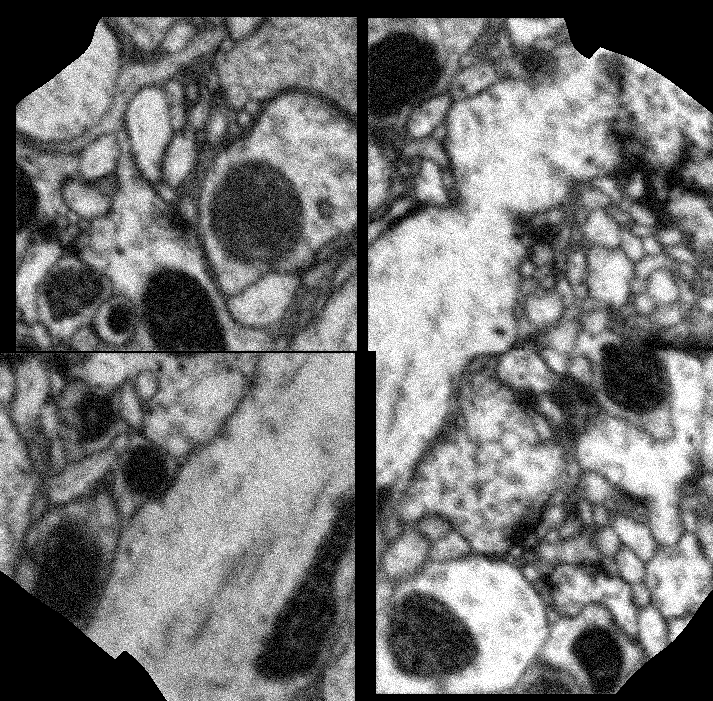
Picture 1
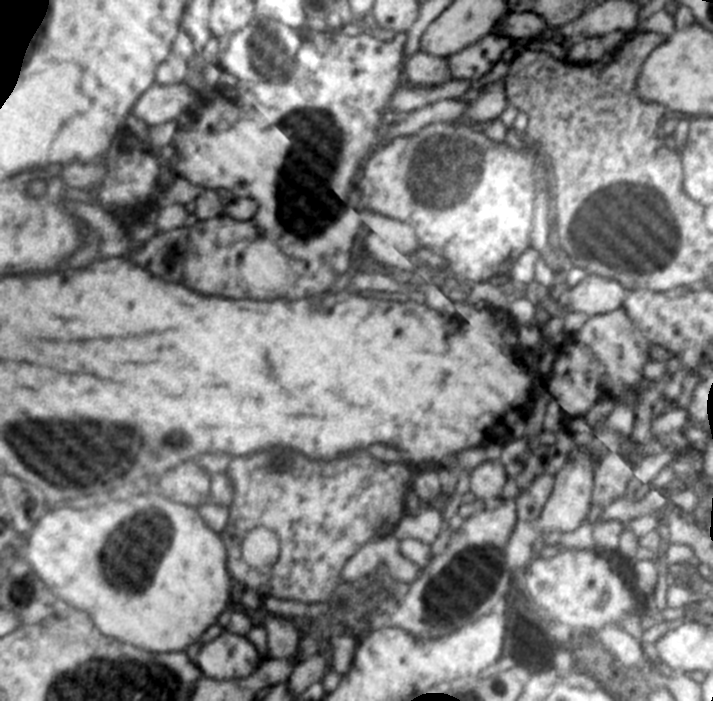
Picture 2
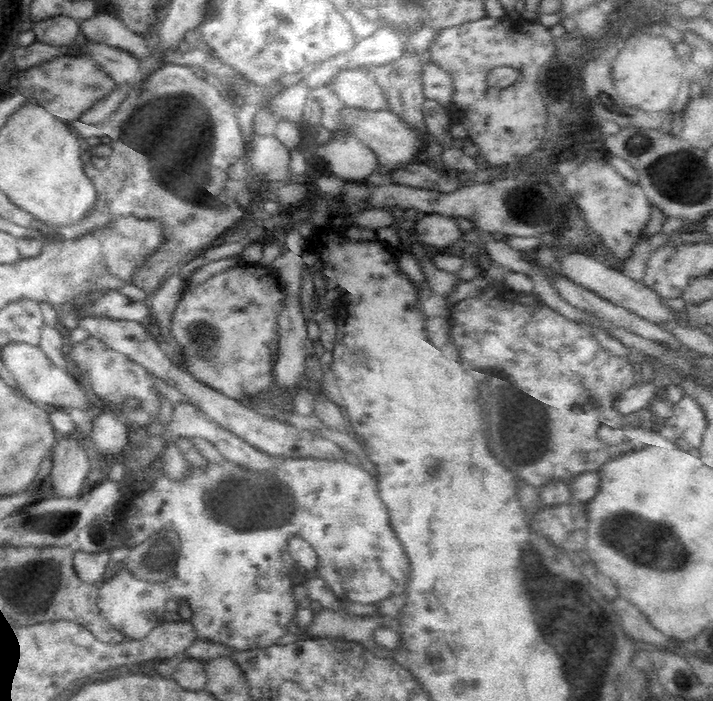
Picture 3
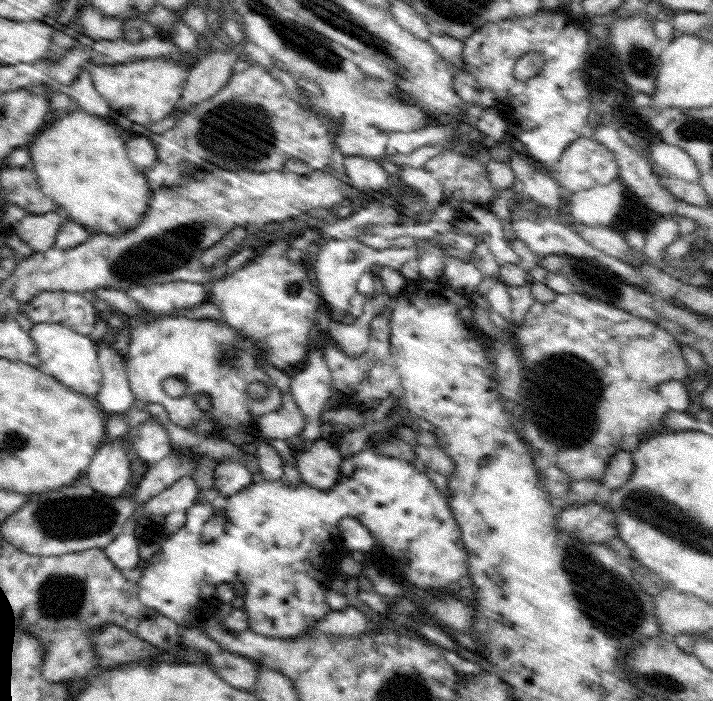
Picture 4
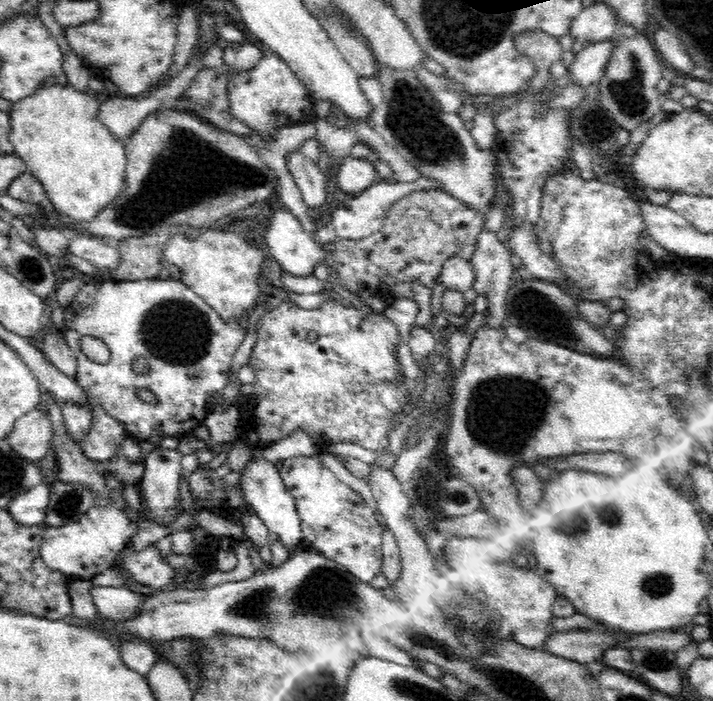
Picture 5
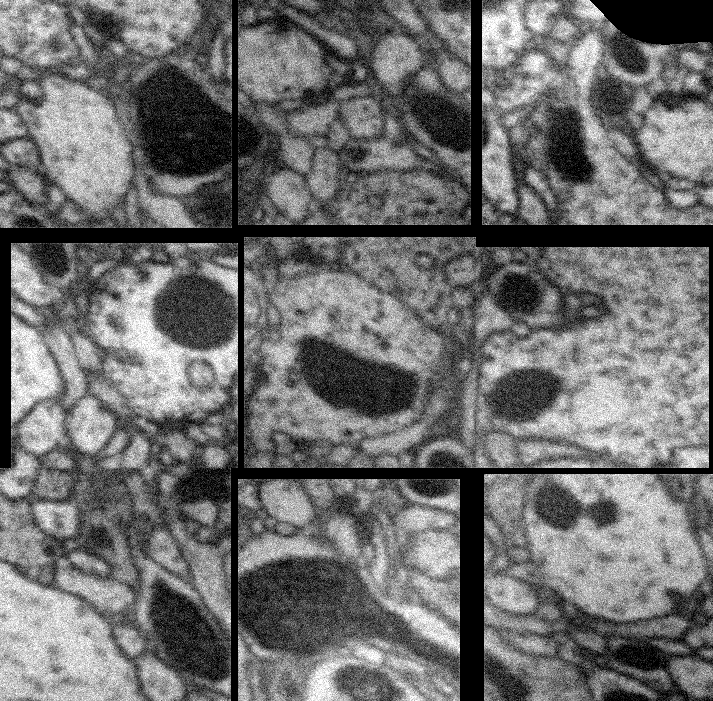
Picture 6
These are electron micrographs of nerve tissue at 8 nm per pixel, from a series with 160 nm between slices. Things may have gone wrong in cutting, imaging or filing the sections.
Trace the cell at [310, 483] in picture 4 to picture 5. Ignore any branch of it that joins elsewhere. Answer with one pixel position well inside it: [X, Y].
[262, 486]

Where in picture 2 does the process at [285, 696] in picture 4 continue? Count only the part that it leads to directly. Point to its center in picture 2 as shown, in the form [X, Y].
[160, 104]

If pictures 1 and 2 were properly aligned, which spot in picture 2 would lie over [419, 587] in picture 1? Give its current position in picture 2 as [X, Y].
[167, 517]

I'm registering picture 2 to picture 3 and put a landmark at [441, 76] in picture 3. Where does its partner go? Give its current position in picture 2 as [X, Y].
[625, 532]

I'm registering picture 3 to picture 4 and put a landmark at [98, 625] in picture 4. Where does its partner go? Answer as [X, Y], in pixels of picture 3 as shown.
[59, 634]

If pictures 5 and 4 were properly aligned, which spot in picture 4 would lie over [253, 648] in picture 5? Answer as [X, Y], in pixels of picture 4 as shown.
[361, 656]

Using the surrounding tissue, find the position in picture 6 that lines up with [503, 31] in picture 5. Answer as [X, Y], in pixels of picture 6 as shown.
[517, 2]

